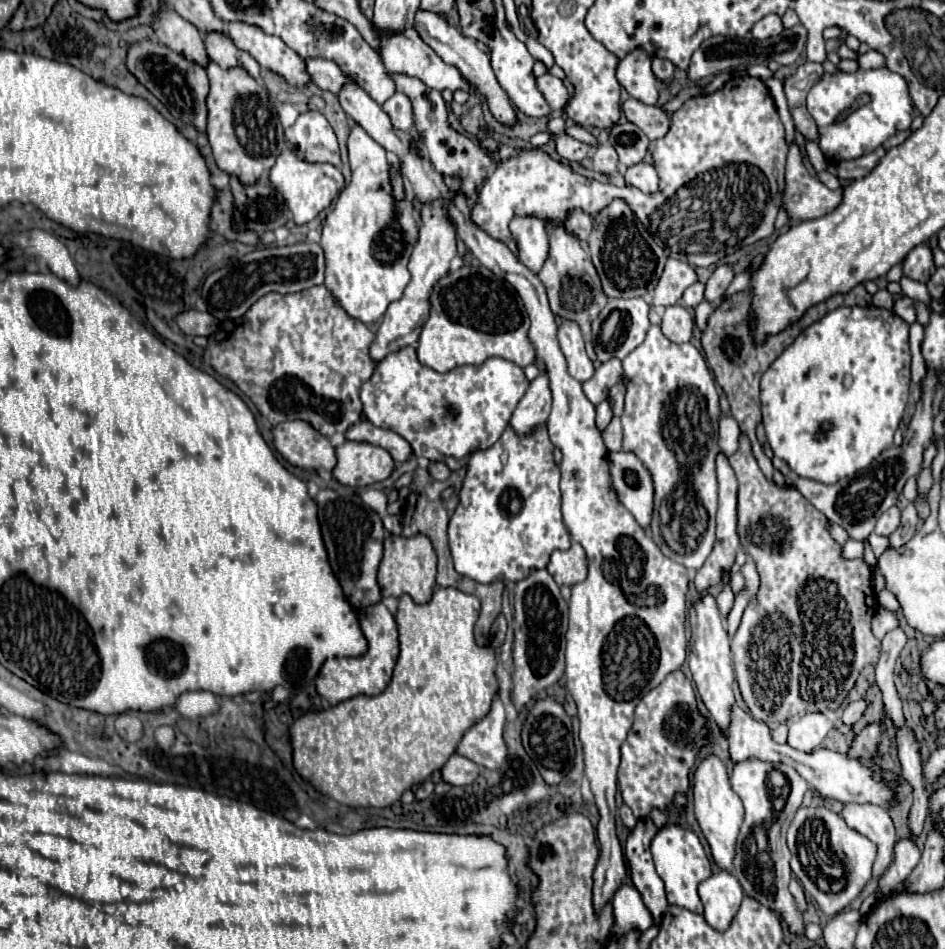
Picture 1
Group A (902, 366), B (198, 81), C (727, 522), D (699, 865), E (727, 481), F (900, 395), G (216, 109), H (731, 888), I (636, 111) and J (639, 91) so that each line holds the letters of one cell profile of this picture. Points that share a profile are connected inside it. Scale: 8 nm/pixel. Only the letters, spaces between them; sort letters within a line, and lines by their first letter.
A F
B
C E
D
G
H
I
J

